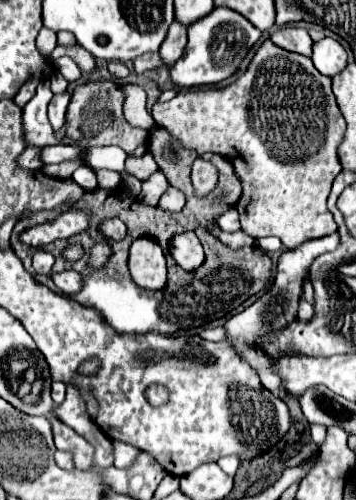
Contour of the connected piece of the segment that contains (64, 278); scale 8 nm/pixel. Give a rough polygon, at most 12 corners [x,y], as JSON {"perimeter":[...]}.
{"perimeter":[[73,270],[51,276],[66,295],[83,288],[81,274]]}

